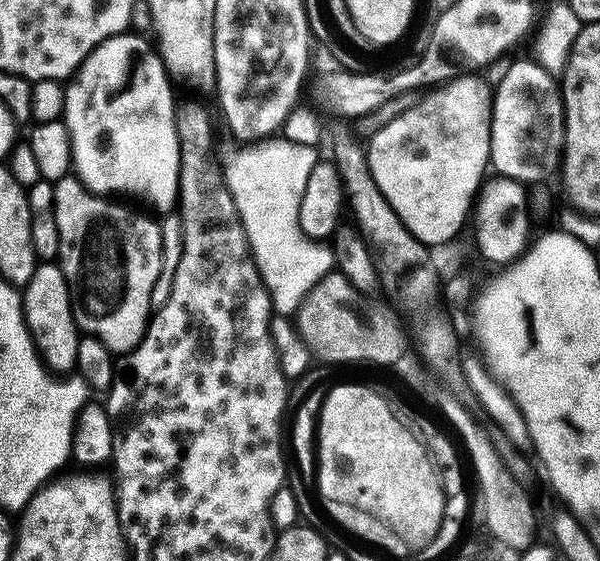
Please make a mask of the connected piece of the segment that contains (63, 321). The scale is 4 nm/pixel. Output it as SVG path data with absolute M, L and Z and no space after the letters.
M36 264L29 283L22 286L21 296L23 318L27 324L27 330L31 332L31 342L35 344L35 352L39 354L48 370L59 375L70 374L75 369L77 343L81 330L73 319L69 287L65 283L65 275L59 270L58 264Z

